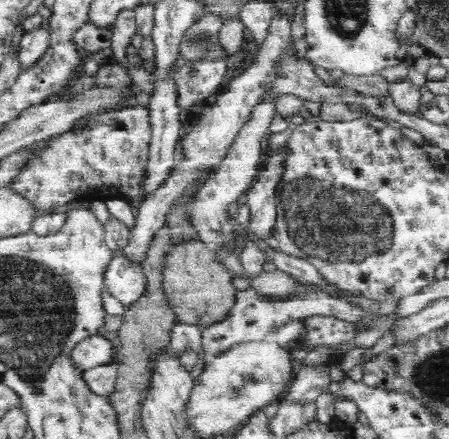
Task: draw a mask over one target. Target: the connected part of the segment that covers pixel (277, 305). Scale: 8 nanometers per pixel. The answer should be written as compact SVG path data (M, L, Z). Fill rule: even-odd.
M249 286L245 290L237 290L236 306L231 308L230 316L226 320L218 324L212 324L209 328L201 329L202 347L204 347L208 358L215 357L238 344L265 340L266 336L272 333L273 330L286 325L292 320L320 315L332 316L350 323L356 323L363 318L364 314L366 314L365 311L358 306L342 299L336 299L336 297L330 297L324 291L306 291L295 297L290 297L288 300L276 301L254 293L254 289Z

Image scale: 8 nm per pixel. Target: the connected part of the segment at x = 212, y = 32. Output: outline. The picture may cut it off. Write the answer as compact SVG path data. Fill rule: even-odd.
M205 13L182 34L180 38L180 52L184 59L194 62L198 59L206 59L209 50L219 44L219 32L224 21L220 16Z

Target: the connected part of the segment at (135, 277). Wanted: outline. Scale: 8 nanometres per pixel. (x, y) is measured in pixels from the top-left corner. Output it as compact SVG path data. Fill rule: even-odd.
M115 253L105 272L105 287L126 309L132 308L146 292L147 278L142 265Z

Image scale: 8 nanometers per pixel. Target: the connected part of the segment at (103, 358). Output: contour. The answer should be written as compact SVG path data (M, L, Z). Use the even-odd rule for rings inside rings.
M96 334L78 344L72 350L71 356L75 368L84 372L113 362L114 346L112 346L112 340Z

